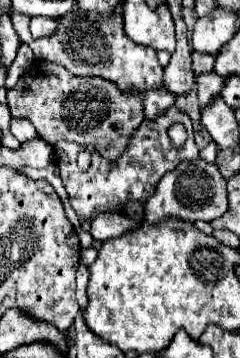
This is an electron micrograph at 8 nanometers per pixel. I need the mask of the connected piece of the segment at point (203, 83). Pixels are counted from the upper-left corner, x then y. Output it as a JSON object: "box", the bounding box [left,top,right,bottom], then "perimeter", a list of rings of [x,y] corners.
{"box":[196,72,224,108],"perimeter":[[[208,72],[208,74],[200,74],[196,78],[196,84],[198,84],[198,102],[200,108],[204,108],[208,106],[208,102],[220,96],[220,88],[224,86],[224,80],[218,78],[214,72]]]}

